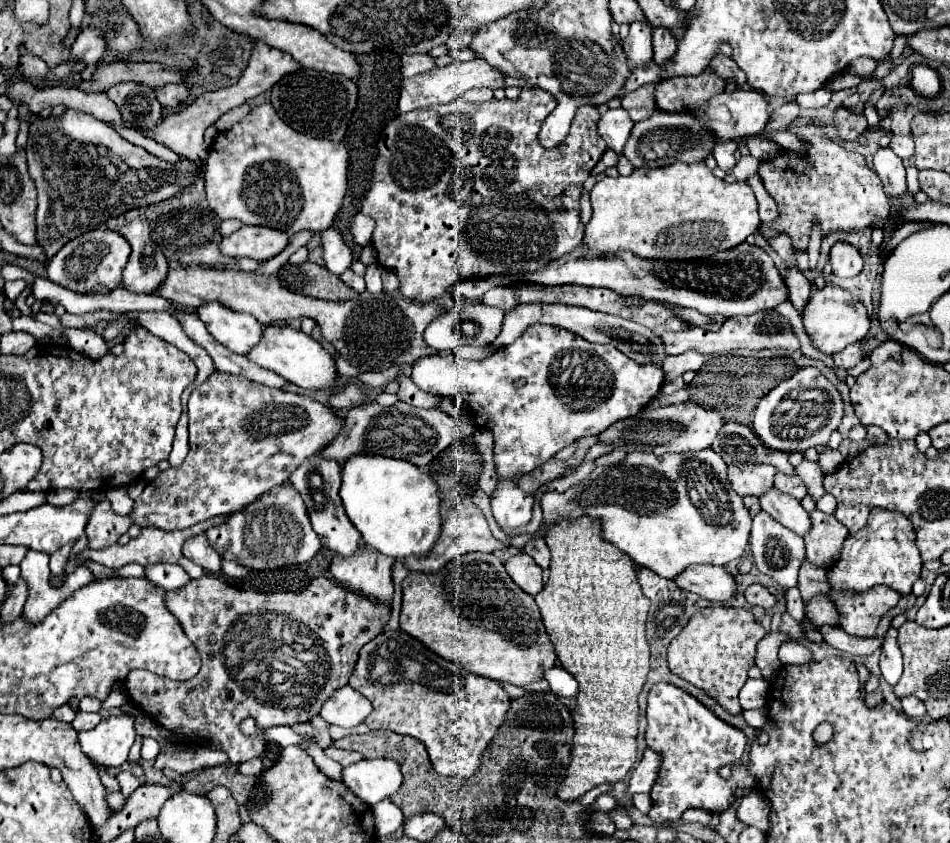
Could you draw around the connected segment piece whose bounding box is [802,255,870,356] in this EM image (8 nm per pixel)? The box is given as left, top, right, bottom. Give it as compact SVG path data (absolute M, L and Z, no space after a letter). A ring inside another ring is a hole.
M829 255L826 258L823 272L826 274L825 286L810 296L806 308L802 310L802 322L804 322L804 330L806 330L812 346L826 356L834 356L848 344L864 340L870 324L868 324L868 314L866 314L864 304L856 296L852 296L850 292L846 292L834 284L834 279L830 277L832 266Z

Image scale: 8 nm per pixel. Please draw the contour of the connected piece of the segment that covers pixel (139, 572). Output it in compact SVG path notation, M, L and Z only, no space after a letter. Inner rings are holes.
M126 564L126 566L122 566L122 568L118 568L118 570L114 570L114 574L116 576L120 576L120 578L128 578L128 576L144 576L144 566L140 566L140 564Z

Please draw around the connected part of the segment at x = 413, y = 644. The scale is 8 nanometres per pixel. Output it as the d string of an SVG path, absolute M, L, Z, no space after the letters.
M386 630L370 640L358 656L358 662L350 676L350 686L364 694L372 702L372 714L364 720L370 730L392 730L396 734L408 734L426 744L432 766L438 774L470 778L482 764L482 754L506 722L512 706L512 698L506 694L498 680L480 678L462 666L434 654L420 640L412 638L404 630Z

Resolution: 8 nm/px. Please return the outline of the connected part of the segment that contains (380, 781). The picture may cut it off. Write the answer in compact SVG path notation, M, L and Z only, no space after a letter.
M360 760L344 768L344 784L356 794L364 804L374 806L402 786L400 764L394 760Z

